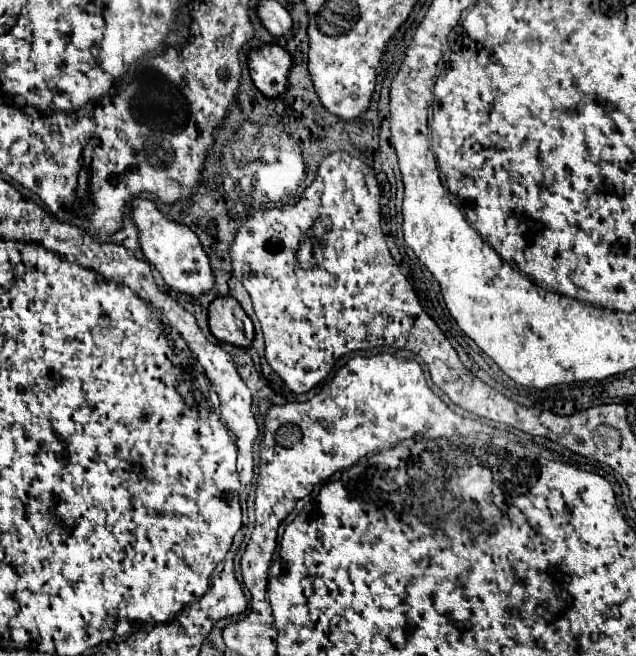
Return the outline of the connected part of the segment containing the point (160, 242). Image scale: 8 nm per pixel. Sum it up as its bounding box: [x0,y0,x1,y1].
[131,198,213,296]

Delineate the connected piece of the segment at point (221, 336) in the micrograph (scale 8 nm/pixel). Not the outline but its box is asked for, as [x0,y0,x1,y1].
[209,296,255,348]

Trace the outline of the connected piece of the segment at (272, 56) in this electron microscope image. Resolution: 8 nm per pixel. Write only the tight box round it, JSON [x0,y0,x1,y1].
[247,44,291,98]

